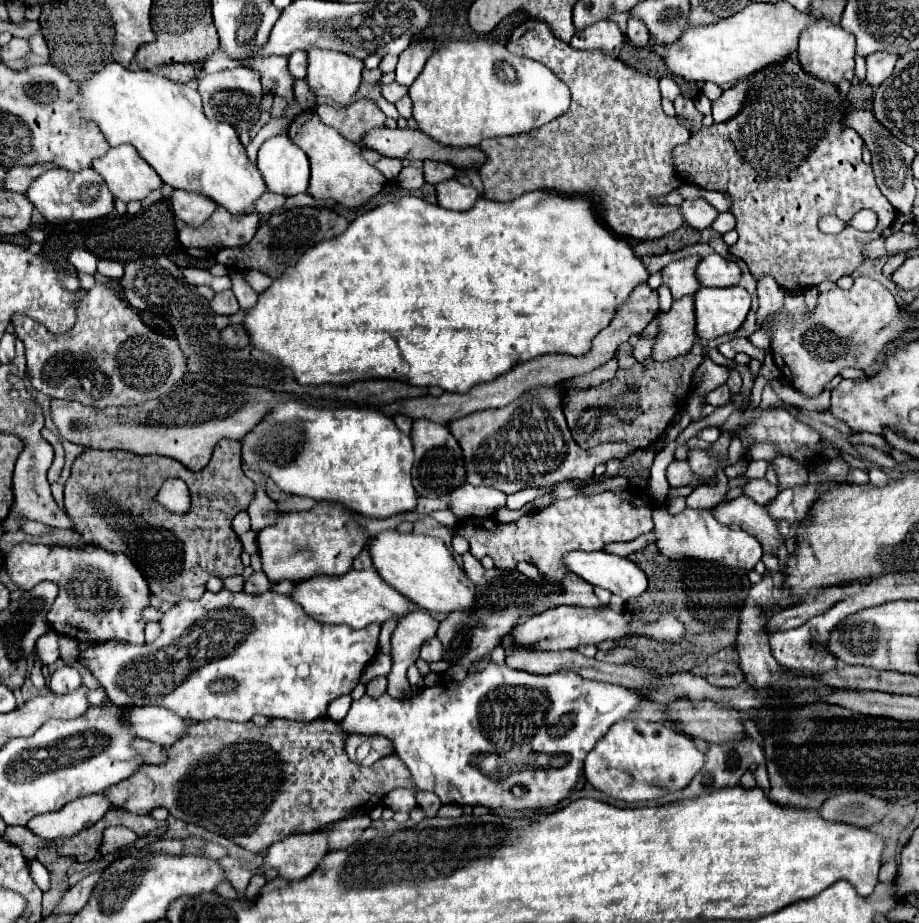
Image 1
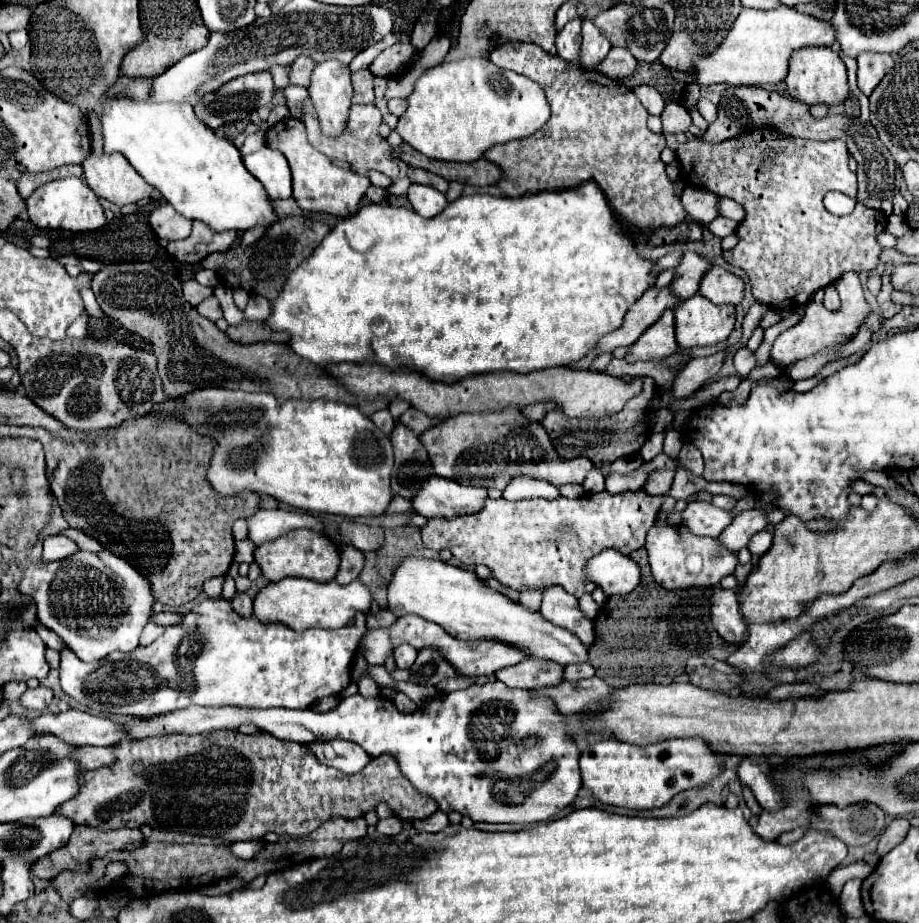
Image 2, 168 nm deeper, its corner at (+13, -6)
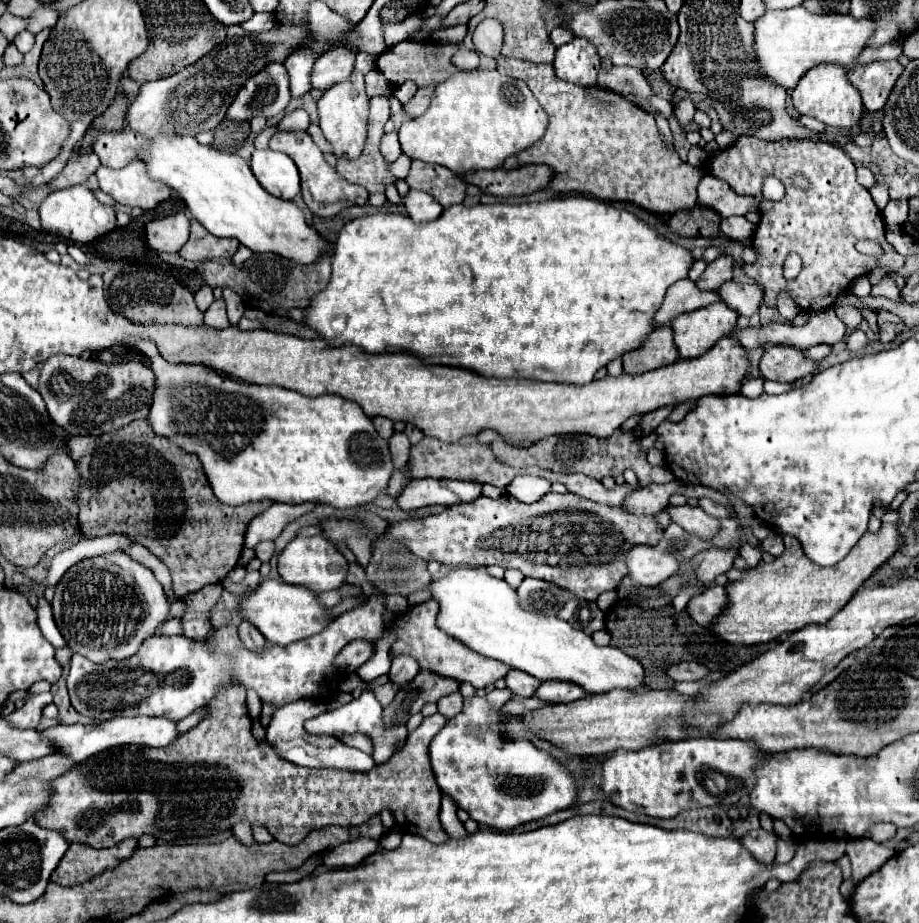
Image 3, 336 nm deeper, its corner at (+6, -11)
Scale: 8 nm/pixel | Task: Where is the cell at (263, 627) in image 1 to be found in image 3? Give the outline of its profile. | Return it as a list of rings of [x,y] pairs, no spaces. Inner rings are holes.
[[[374,588],[372,596],[368,596],[364,604],[334,618],[322,632],[292,642],[290,646],[276,646],[268,642],[262,654],[254,654],[244,648],[238,640],[236,626],[214,630],[212,648],[184,636],[152,636],[134,656],[130,656],[130,660],[94,664],[84,656],[74,654],[68,674],[70,702],[82,716],[94,720],[110,720],[114,716],[164,716],[178,722],[202,708],[212,696],[232,682],[240,682],[246,688],[256,690],[262,702],[274,702],[278,708],[294,700],[316,698],[324,682],[330,682],[332,688],[336,688],[334,656],[348,642],[362,638],[374,644],[382,636],[384,612],[384,594]]]

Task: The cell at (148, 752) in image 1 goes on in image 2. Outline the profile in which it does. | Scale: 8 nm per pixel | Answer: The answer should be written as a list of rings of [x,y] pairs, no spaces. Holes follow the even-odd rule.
[[[79,747],[75,751],[75,757],[79,757],[83,767],[87,767],[87,769],[109,767],[117,761],[113,747]]]

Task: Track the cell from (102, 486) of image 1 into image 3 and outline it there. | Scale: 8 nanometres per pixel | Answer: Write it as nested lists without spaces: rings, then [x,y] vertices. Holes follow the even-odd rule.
[[[134,420],[126,428],[104,436],[70,436],[70,456],[80,472],[80,528],[86,538],[98,538],[106,534],[126,534],[132,542],[146,546],[158,556],[170,570],[174,580],[174,592],[184,598],[208,584],[222,582],[232,568],[236,568],[240,552],[244,548],[244,534],[254,516],[270,508],[272,500],[262,500],[242,506],[224,506],[216,502],[208,480],[202,472],[200,460],[184,452],[170,440],[156,436],[146,420]]]

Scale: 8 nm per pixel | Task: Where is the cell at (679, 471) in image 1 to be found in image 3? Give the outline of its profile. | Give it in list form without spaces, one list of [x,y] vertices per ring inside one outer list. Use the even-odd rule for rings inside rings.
[[[678,480],[670,482],[670,484],[650,484],[646,488],[638,488],[632,490],[624,502],[622,508],[626,512],[638,514],[638,516],[654,516],[658,512],[662,512],[668,506],[668,496],[670,494],[684,494],[684,496],[694,496],[694,498],[702,498],[702,496],[710,496],[714,500],[714,496],[718,496],[720,492],[704,488],[704,486],[690,486],[690,484],[682,484]]]

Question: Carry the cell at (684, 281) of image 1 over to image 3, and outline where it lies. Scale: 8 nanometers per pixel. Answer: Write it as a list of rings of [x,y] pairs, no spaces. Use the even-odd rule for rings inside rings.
[[[732,256],[716,258],[714,262],[708,264],[706,272],[696,282],[698,288],[702,288],[702,290],[718,290],[724,282],[732,280],[732,268],[734,268],[734,258]]]

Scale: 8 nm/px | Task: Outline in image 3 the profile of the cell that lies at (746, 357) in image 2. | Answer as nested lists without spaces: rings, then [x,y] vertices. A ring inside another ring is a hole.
[[[768,346],[762,360],[760,372],[766,380],[794,384],[810,374],[814,374],[818,362],[808,360],[804,352],[790,346]]]

